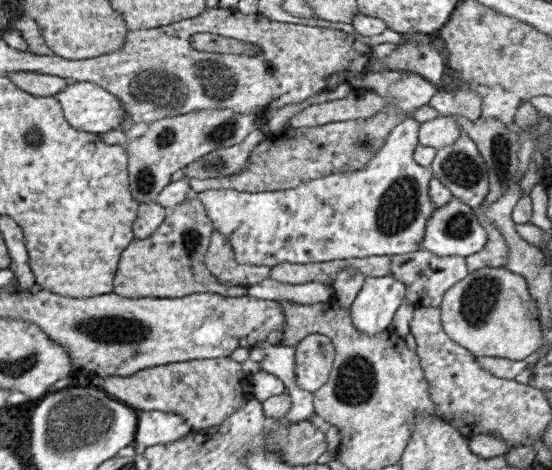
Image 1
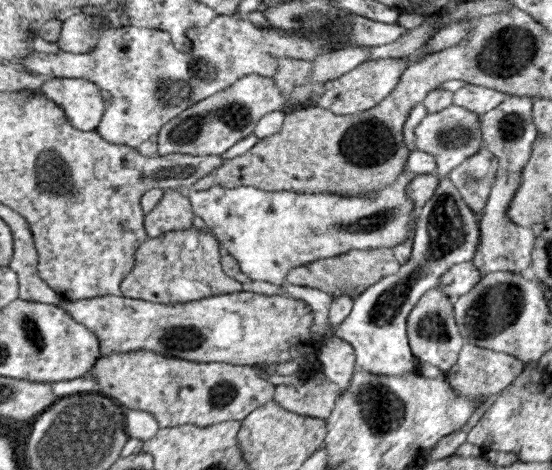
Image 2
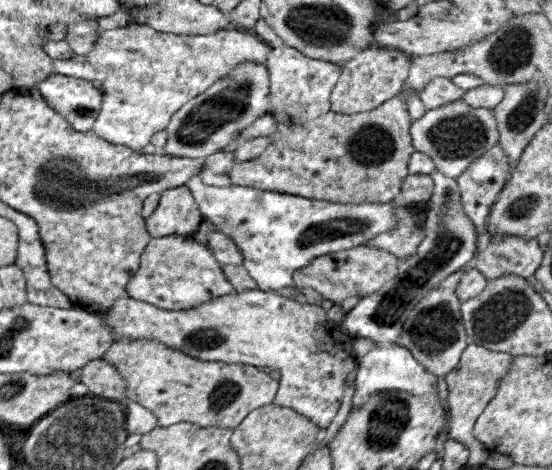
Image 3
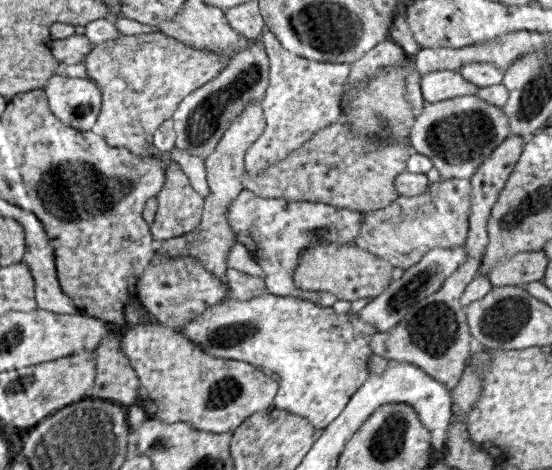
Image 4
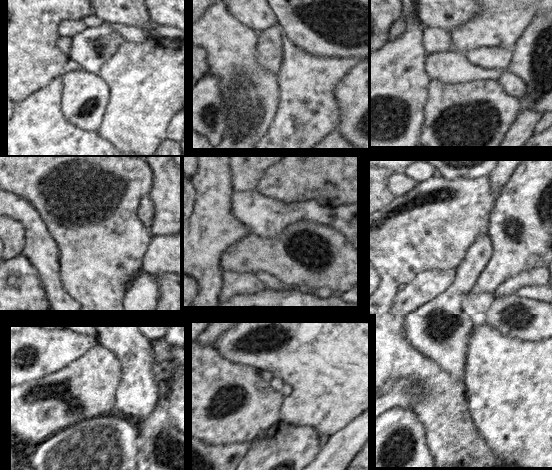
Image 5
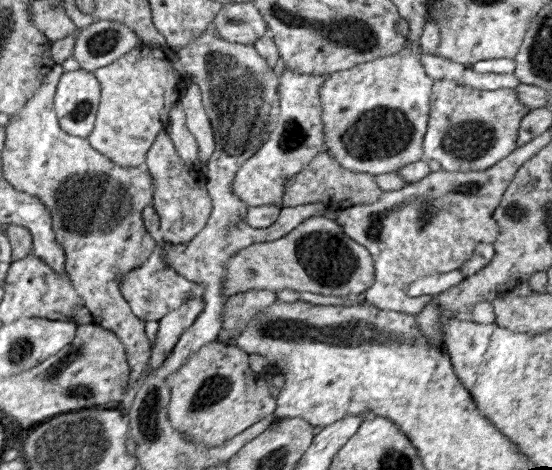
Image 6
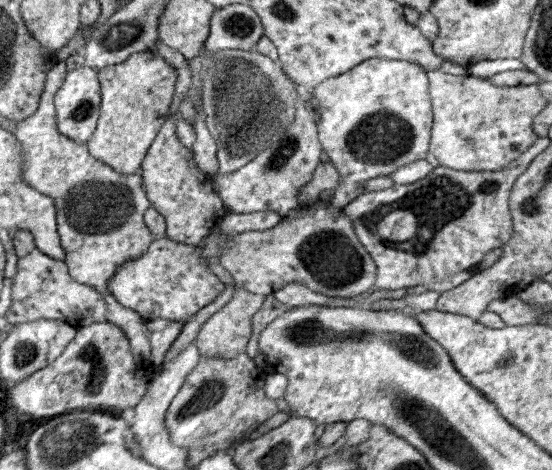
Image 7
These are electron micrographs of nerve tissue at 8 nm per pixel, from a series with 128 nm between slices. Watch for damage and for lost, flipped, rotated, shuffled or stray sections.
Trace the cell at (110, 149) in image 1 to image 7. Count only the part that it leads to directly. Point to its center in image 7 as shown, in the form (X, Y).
(99, 212)

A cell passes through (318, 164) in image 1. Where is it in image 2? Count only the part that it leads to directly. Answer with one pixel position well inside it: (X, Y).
(316, 152)

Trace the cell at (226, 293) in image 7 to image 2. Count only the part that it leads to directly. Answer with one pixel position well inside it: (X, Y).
(350, 274)

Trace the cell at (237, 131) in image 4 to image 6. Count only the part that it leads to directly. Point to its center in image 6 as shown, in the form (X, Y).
(238, 90)

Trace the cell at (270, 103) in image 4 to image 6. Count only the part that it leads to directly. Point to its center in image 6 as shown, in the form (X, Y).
(297, 138)

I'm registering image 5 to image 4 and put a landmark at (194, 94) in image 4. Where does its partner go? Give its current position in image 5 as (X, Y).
(203, 85)

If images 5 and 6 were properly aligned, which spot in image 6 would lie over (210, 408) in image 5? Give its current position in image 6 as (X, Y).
(203, 399)

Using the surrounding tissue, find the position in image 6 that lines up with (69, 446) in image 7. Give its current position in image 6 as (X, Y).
(69, 446)

